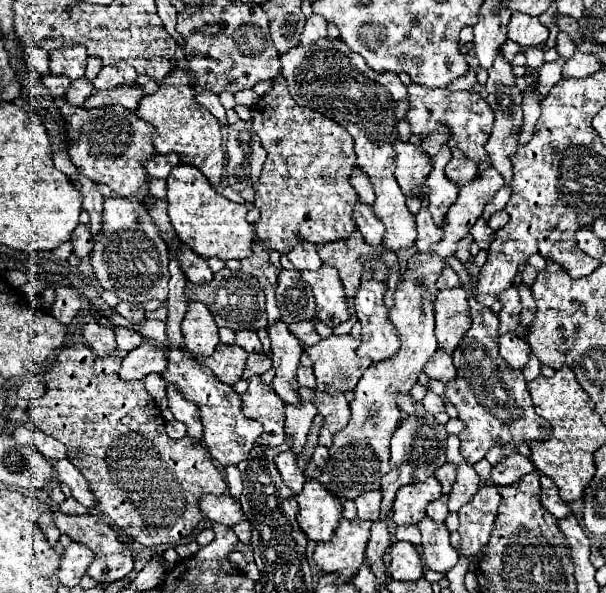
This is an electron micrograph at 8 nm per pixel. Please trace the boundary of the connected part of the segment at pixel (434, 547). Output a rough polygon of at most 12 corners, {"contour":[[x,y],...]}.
{"contour":[[424,517],[422,555],[428,569],[448,573],[458,563],[444,523]]}

